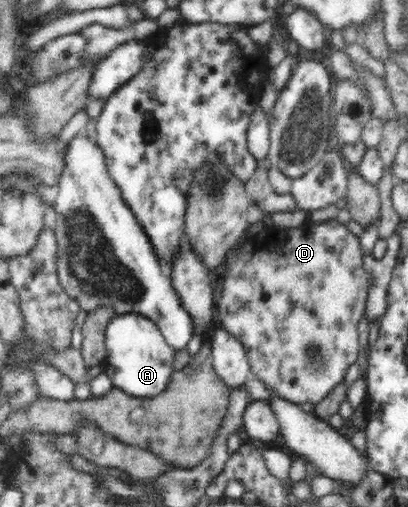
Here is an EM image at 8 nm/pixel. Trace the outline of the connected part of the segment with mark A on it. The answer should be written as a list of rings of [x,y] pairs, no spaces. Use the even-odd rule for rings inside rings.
[[[139,313],[117,314],[105,331],[107,355],[99,363],[112,381],[132,400],[156,398],[168,388],[174,372],[174,349],[168,346],[156,324]]]

